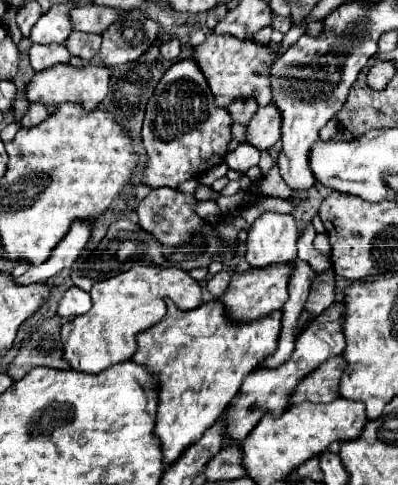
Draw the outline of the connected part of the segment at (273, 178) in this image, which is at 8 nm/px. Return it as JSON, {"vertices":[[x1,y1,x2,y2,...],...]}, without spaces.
{"vertices":[[277,163,271,167,267,177,263,177,259,183,253,183,249,187,249,191,259,195,259,197,283,197,283,199,289,199,293,195,291,187,281,179]]}

